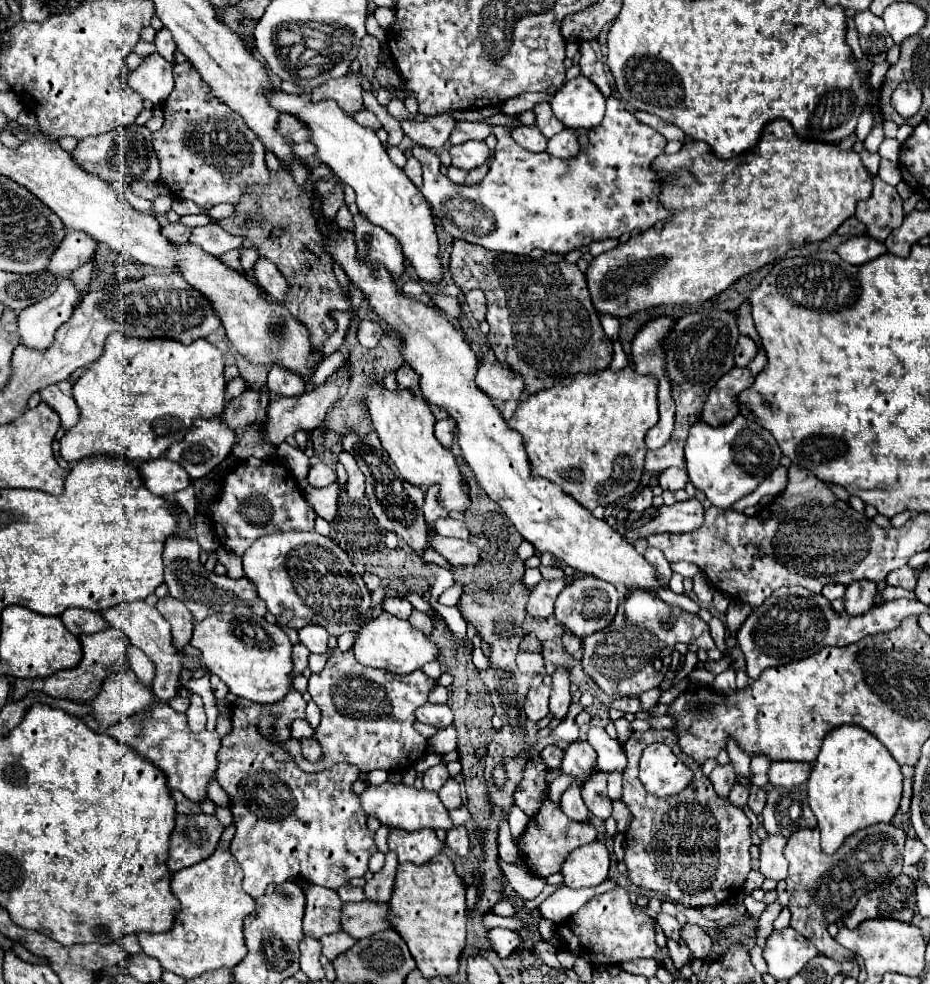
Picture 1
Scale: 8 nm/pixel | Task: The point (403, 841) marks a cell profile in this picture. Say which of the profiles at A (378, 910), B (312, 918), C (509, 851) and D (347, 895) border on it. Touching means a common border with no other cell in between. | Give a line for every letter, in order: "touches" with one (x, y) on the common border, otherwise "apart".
A: apart
B: apart
C: apart
D: apart

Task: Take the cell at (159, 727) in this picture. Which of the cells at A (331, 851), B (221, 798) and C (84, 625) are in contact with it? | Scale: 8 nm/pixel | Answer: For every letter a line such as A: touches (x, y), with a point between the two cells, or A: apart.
A: touches (217, 759)
B: touches (207, 787)
C: apart

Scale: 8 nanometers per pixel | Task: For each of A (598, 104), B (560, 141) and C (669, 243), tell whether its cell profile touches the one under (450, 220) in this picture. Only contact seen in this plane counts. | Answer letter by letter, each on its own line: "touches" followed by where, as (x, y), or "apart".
A: touches (602, 117)
B: touches (562, 158)
C: touches (659, 194)

